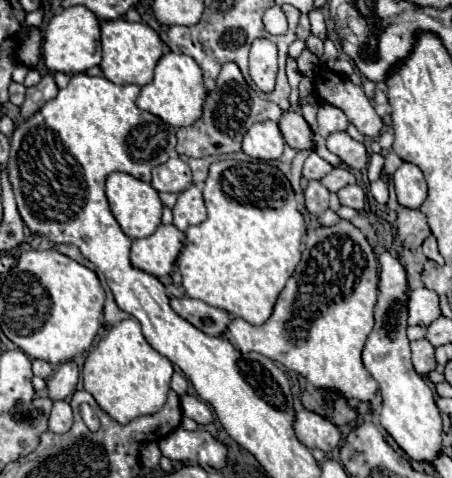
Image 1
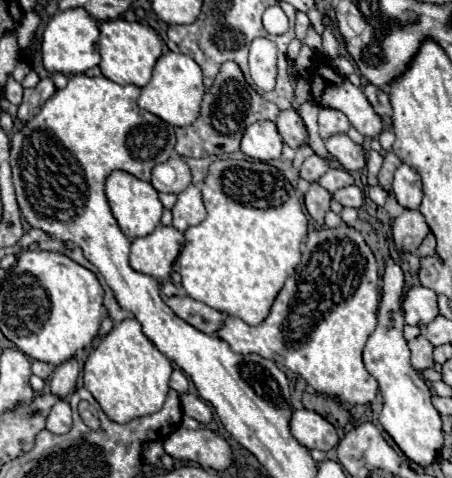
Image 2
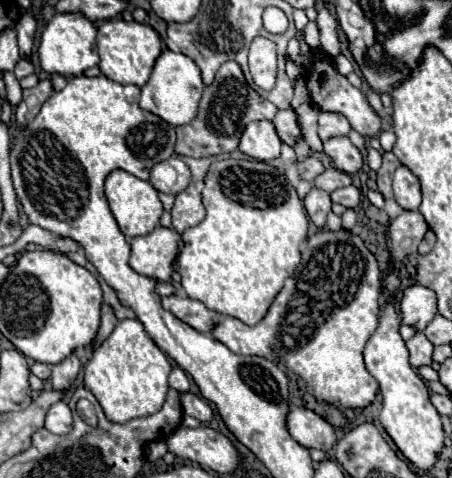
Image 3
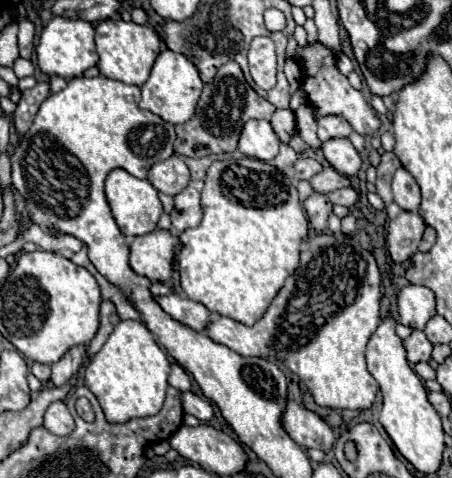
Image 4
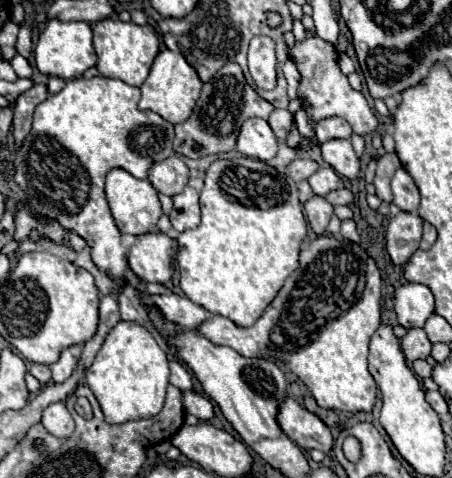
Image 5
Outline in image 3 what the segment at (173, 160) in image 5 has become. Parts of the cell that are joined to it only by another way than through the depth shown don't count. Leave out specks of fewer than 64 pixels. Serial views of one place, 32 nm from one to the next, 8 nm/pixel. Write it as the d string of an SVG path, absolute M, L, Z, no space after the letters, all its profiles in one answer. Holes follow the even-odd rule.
M172 156L152 168L150 184L164 194L180 194L190 184L190 168L180 156Z

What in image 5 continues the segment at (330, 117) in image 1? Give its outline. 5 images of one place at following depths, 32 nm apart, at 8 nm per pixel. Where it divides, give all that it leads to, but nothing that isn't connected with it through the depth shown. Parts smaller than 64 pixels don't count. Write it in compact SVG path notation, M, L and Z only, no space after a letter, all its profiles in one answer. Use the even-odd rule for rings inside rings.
M332 116L332 118L324 118L316 124L316 136L318 136L320 144L326 140L332 140L332 138L350 138L350 134L352 134L352 128L344 118Z

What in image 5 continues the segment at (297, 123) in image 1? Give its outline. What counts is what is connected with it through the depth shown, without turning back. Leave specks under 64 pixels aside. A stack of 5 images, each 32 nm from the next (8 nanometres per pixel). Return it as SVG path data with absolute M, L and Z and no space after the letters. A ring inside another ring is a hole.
M274 110L268 118L268 124L274 130L274 134L278 136L278 140L284 142L290 128L292 128L292 124L294 124L294 116L288 110Z

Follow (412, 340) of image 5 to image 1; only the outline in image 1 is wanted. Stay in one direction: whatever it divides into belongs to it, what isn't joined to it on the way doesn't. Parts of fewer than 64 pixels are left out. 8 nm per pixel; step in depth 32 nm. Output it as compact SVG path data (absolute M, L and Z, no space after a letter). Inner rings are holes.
M418 340L412 342L412 364L414 370L420 376L428 376L432 370L436 370L436 356L434 356L434 346L428 340Z

